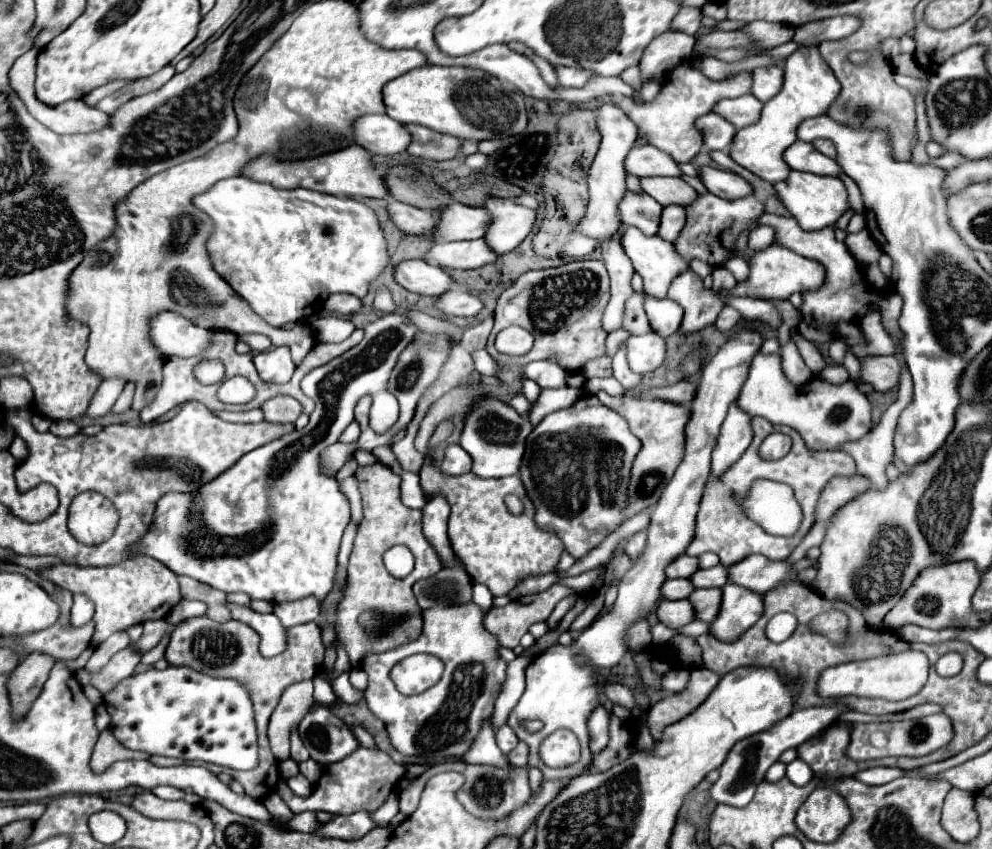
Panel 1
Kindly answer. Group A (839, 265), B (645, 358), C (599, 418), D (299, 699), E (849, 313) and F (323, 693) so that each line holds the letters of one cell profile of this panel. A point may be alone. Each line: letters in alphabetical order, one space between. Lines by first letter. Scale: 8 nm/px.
A E
B
C
D
F

